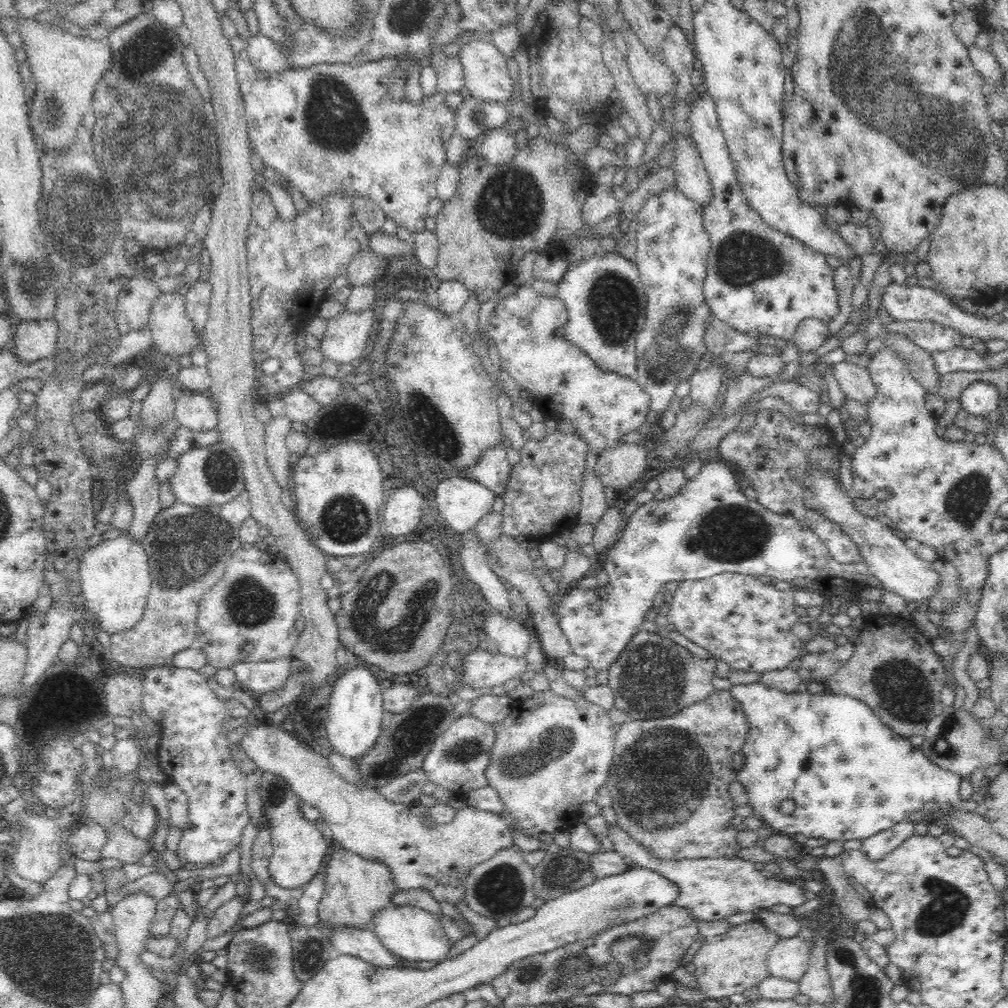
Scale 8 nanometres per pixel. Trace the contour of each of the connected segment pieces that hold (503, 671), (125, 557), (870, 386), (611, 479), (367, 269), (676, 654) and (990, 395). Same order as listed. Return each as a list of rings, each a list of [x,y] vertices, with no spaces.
[[[480,647],[466,655],[459,666],[462,670],[457,674],[462,676],[462,683],[474,690],[497,687],[510,680],[521,679],[528,668],[528,659],[525,654],[524,656],[493,654]]]
[[[129,535],[104,541],[97,539],[84,552],[79,575],[80,593],[86,599],[89,615],[98,618],[104,630],[112,634],[136,624],[144,612],[151,589],[148,555],[140,541]]]
[[[844,361],[830,367],[830,374],[836,379],[846,399],[868,405],[876,390],[870,371],[866,367]]]
[[[622,444],[602,452],[595,467],[594,475],[602,487],[612,489],[616,494],[632,488],[648,468],[648,447]]]
[[[366,248],[356,253],[347,268],[350,287],[366,286],[377,280],[384,270],[380,266],[381,258]]]
[[[639,630],[609,666],[607,686],[614,693],[616,708],[624,710],[634,720],[652,720],[672,716],[687,706],[708,698],[715,690],[712,684],[715,669],[715,657],[708,660],[698,659],[672,639]]]
[[[977,381],[964,389],[959,402],[966,413],[988,417],[998,408],[999,392],[994,384]]]

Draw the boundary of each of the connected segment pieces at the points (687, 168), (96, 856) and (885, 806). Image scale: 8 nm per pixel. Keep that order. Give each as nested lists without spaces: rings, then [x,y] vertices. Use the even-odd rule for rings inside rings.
[[[676,137],[678,147],[675,148],[673,171],[676,173],[676,187],[689,200],[696,202],[700,212],[710,206],[714,200],[714,192],[710,177],[697,145],[690,137]]]
[[[98,823],[77,825],[68,837],[68,845],[75,848],[77,856],[82,860],[96,862],[101,858],[101,850],[106,842],[104,829]]]
[[[746,684],[746,685],[732,685],[728,689],[731,696],[740,701],[742,708],[750,725],[747,743],[743,746],[743,754],[745,765],[742,770],[737,772],[737,780],[744,786],[747,792],[748,802],[752,810],[764,821],[764,825],[771,826],[773,832],[784,835],[794,836],[800,832],[807,838],[822,838],[822,840],[866,840],[878,832],[888,830],[895,824],[904,821],[906,816],[914,814],[919,810],[923,811],[923,806],[926,802],[938,802],[939,806],[947,804],[952,808],[959,807],[963,798],[960,794],[962,777],[957,774],[948,772],[943,768],[936,766],[934,763],[928,761],[928,757],[924,755],[920,748],[914,748],[910,745],[910,741],[906,737],[898,736],[876,718],[876,715],[867,704],[856,700],[851,696],[840,696],[826,691],[821,694],[808,694],[805,692],[784,693],[776,689],[769,689],[762,687],[762,684]],[[782,800],[794,800],[796,802],[796,809],[793,814],[786,815],[780,812],[780,804]]]

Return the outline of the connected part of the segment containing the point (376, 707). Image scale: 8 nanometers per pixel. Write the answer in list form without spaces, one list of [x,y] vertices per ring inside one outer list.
[[[355,664],[346,670],[340,678],[333,683],[332,691],[329,694],[327,704],[327,715],[325,721],[326,734],[328,735],[329,743],[334,752],[354,759],[362,756],[364,752],[368,752],[380,734],[385,721],[382,717],[384,714],[383,707],[383,688],[381,682],[376,678],[375,674],[370,671],[365,664]]]

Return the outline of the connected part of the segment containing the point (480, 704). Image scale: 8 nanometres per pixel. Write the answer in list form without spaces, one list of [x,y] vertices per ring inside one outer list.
[[[481,695],[472,700],[468,714],[484,724],[502,723],[510,714],[512,700],[508,695]]]

